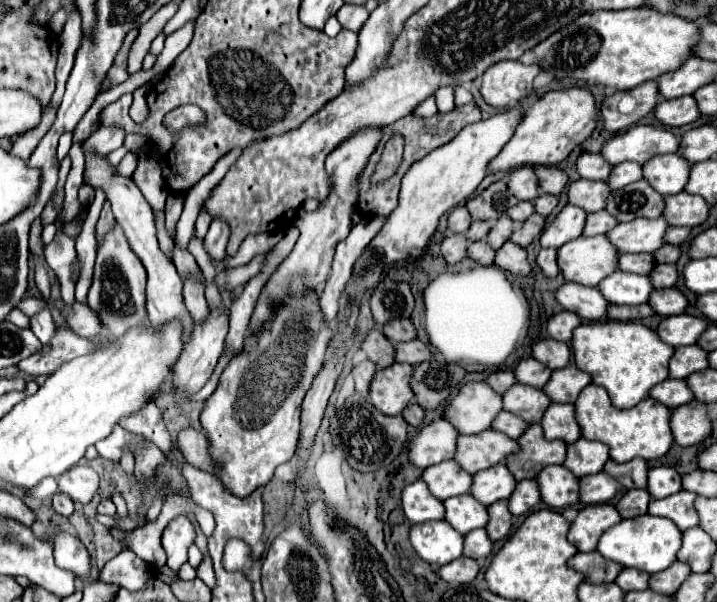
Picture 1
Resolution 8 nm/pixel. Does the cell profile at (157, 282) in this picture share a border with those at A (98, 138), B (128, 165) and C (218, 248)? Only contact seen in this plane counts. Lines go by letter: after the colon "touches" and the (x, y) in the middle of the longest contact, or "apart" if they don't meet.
A: touches (96, 153)
B: touches (119, 173)
C: apart

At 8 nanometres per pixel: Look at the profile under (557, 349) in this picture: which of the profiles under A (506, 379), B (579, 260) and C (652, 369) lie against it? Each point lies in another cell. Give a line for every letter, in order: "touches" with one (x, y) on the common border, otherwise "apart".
A: apart
B: apart
C: touches (570, 353)

